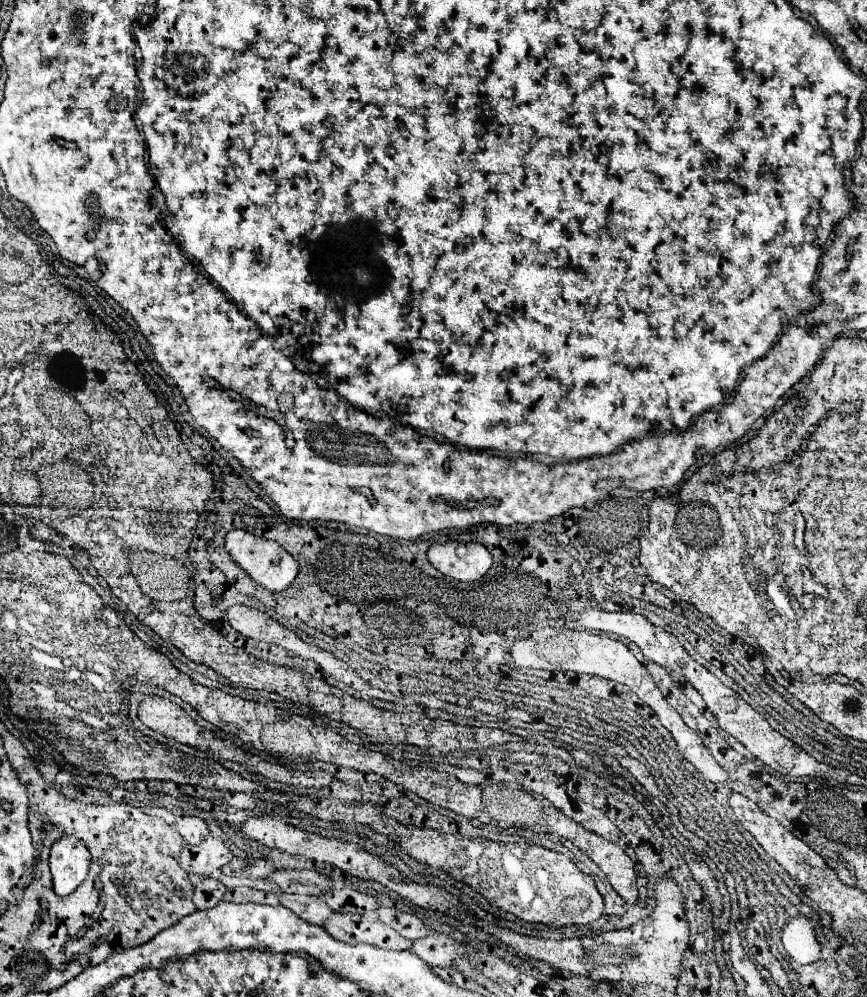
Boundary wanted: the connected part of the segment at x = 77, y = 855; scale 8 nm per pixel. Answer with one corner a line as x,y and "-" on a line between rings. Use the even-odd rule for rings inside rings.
64,836
52,844
50,850
52,890
56,896
72,894
88,874
90,852
74,836

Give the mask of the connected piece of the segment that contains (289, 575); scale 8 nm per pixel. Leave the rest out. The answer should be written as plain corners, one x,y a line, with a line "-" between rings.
246,530
228,532
224,540
224,548
236,566
240,566
256,584
260,584
270,592
282,592
286,586
292,584
292,580
298,574
298,562
280,544
264,538
256,538

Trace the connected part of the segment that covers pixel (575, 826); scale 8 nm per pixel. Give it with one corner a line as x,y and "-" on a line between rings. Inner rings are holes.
558,814
558,836
574,842
610,880
612,888
630,904
638,902
636,872
632,860
622,852
622,848
606,838
584,830
578,822

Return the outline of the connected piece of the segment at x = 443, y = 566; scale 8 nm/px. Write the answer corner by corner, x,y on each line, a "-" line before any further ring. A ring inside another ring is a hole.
446,542
428,548
428,562
454,580
474,582
490,570
492,554
478,542

